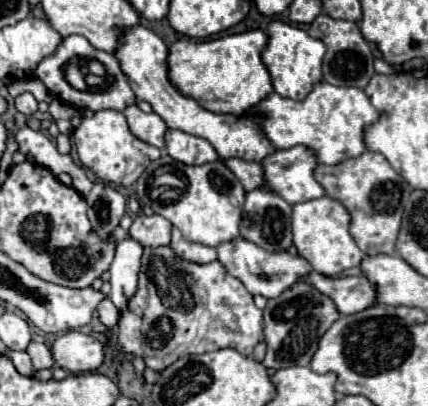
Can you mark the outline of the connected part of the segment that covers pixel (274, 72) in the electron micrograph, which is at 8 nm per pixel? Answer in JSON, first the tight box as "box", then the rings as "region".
{"box":[261,22,325,102],"region":[[[271,22],[267,34],[269,34],[269,44],[261,56],[263,56],[263,64],[271,74],[275,92],[283,98],[291,98],[297,102],[305,100],[313,90],[313,86],[323,80],[321,64],[325,56],[325,44],[321,44],[321,40],[311,38],[305,30],[285,22]]]}

